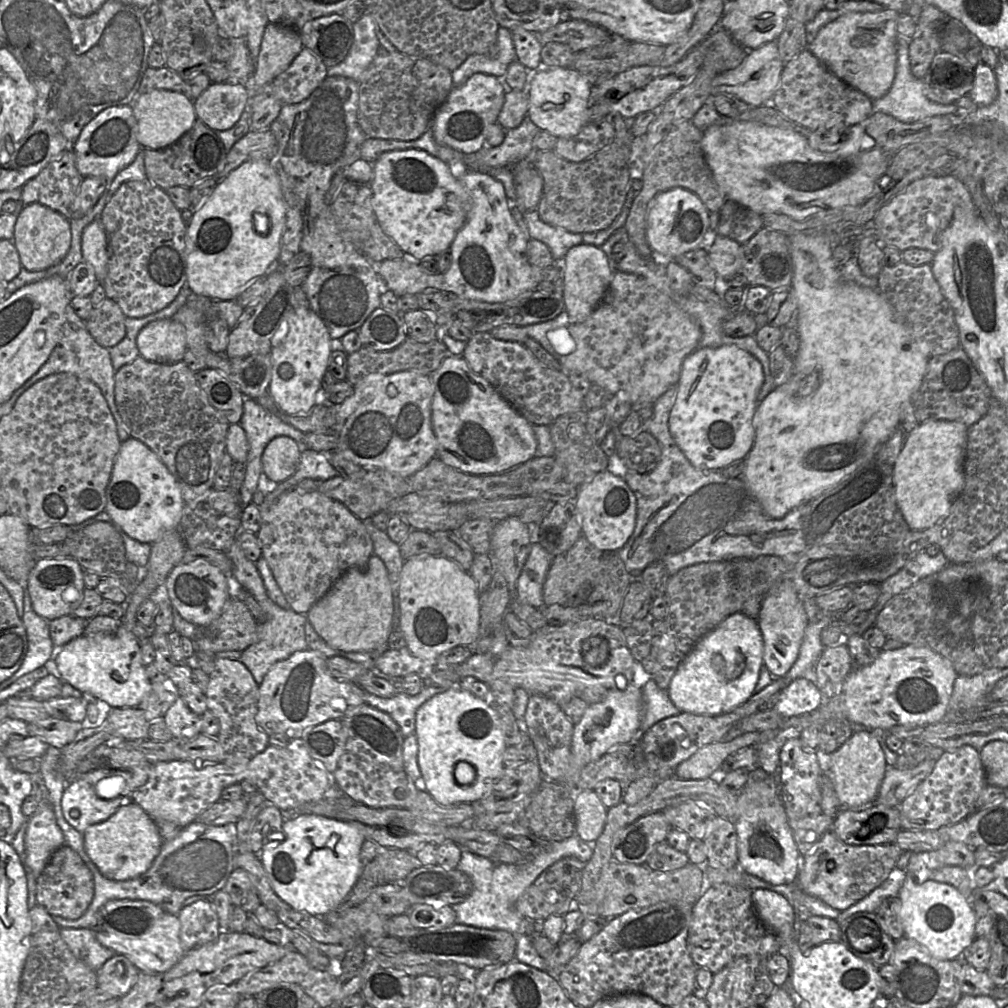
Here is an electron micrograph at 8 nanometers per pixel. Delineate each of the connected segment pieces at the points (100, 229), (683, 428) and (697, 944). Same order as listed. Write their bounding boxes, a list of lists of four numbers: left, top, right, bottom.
[[82,218,108,283],[668,345,763,470],[687,884,780,974]]

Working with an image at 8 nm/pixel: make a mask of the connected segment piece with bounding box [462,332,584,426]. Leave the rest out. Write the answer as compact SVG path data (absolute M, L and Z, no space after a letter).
M489 332L473 333L462 357L532 425L550 426L562 415L584 410L584 397L572 387L568 373L544 365L522 343L495 339Z

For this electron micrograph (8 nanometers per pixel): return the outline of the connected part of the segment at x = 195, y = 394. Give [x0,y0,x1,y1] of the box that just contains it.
[115,356,229,502]

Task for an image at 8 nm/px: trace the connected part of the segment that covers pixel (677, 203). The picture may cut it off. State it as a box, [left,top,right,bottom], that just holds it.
[646,187,709,260]

